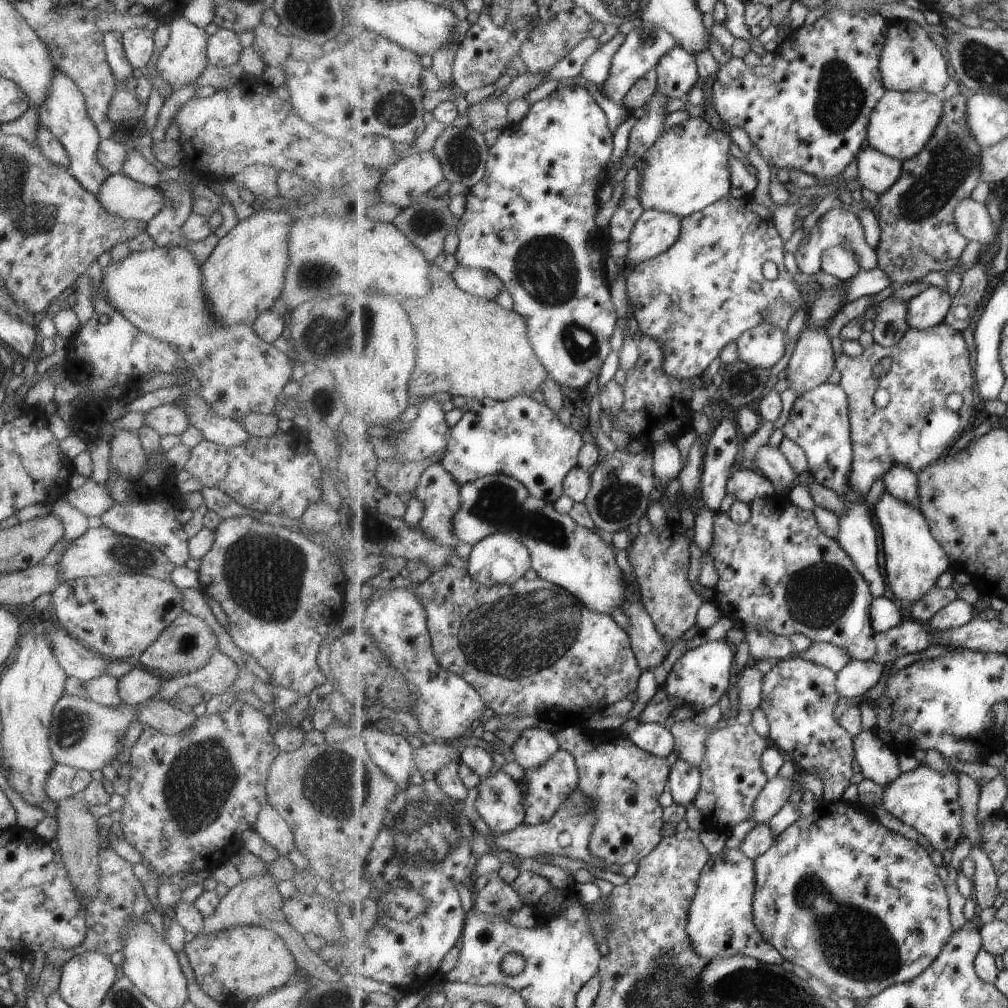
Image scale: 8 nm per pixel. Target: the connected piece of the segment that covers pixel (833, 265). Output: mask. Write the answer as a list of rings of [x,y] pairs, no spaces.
[[[841,243],[826,250],[823,270],[838,279],[848,281],[862,272],[863,265],[857,252],[850,245]]]

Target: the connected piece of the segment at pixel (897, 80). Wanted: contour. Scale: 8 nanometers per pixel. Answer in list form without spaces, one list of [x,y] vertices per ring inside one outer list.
[[[912,20],[892,21],[889,42],[882,58],[882,71],[889,92],[928,92],[942,95],[946,86],[954,79],[950,76],[948,58],[944,56],[942,48],[928,36],[926,28]]]

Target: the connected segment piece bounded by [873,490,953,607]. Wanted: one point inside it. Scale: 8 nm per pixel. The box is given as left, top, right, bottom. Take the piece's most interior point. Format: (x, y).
(916, 559)

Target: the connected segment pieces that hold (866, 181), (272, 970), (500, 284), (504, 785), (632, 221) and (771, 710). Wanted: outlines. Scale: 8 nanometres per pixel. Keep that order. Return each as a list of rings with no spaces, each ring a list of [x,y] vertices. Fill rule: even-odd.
[[[868,147],[858,156],[858,179],[864,188],[884,196],[902,179],[905,162]]]
[[[255,925],[236,926],[216,935],[196,935],[188,938],[184,952],[189,959],[192,973],[196,976],[201,990],[216,1003],[224,1005],[228,998],[237,996],[246,1003],[252,998],[263,997],[286,985],[298,972],[295,957],[285,941],[272,930]]]
[[[458,265],[452,274],[463,290],[490,301],[495,301],[506,289],[504,280],[498,274],[481,267]]]
[[[500,770],[482,782],[476,800],[481,816],[495,833],[508,833],[521,826],[528,815],[521,782]]]
[[[622,198],[610,222],[610,239],[613,242],[630,241],[637,228],[638,222],[646,213],[646,208],[640,198]]]
[[[798,658],[783,659],[766,676],[765,679],[766,700],[764,700],[762,704],[762,709],[767,714],[767,718],[770,723],[769,725],[771,727],[771,736],[770,736],[771,742],[780,746],[782,751],[791,754],[794,763],[799,768],[801,769],[803,768],[806,771],[810,772],[811,774],[817,775],[819,778],[822,778],[825,781],[825,796],[823,800],[832,803],[841,802],[842,800],[844,800],[846,792],[850,789],[850,786],[852,785],[852,776],[854,776],[856,770],[859,769],[859,766],[857,765],[857,755],[855,750],[856,738],[841,724],[841,720],[840,719],[838,720],[838,718],[836,718],[836,714],[834,714],[834,710],[838,708],[838,700],[840,700],[840,697],[842,697],[837,688],[838,678],[839,674],[836,671],[831,670],[829,667],[820,664],[815,664],[814,662]]]

